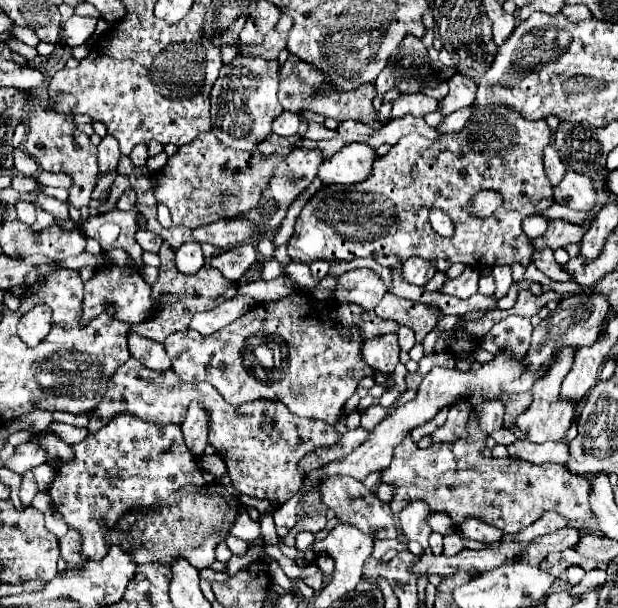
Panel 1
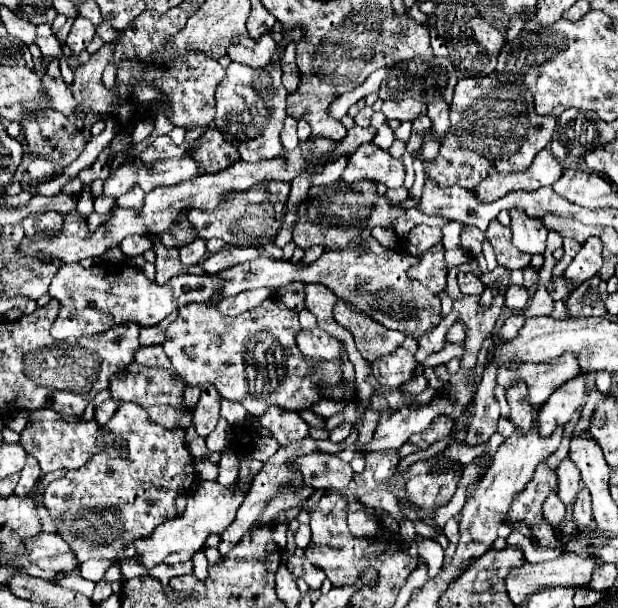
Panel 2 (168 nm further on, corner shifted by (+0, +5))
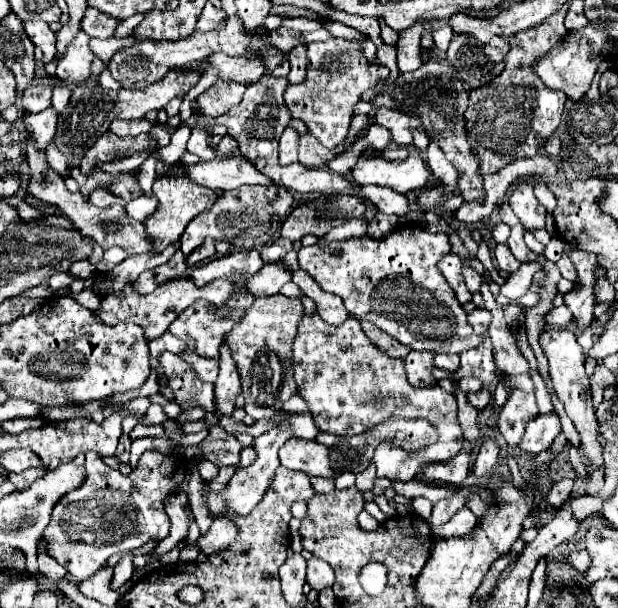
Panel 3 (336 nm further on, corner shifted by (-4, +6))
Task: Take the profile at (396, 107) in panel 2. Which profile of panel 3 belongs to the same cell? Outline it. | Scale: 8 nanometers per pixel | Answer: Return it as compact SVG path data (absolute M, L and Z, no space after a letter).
M379 108L375 112L375 122L383 128L387 128L391 132L391 140L399 146L407 146L413 142L413 136L411 136L411 130L413 128L421 128L421 120L417 118L411 118L411 116L405 116L403 112L397 112L397 110L389 110L389 108Z

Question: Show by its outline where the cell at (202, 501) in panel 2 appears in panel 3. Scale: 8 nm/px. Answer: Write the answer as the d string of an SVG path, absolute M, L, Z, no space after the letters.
M291 412L291 416L281 422L277 428L265 432L263 436L255 438L255 450L257 450L257 460L249 466L249 468L241 468L233 474L233 478L229 480L227 484L227 492L223 494L211 494L209 492L209 484L205 482L205 492L207 492L207 500L209 500L209 510L215 518L221 518L227 510L225 506L229 508L229 512L235 512L237 514L249 514L263 498L263 494L269 490L269 486L273 484L273 478L275 478L275 470L280 466L280 460L278 456L279 448L281 444L285 444L285 440L289 440L289 436L301 436L301 438L307 438L307 440L313 440L319 432L317 432L317 426L313 424L313 418L309 414L299 414L299 412Z

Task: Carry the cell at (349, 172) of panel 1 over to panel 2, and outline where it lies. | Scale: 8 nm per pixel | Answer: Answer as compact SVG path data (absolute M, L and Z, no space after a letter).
M363 143L349 155L347 167L341 179L353 183L359 179L373 179L385 183L389 189L401 187L405 179L405 167L399 159L393 159L387 151L379 149L375 143Z

